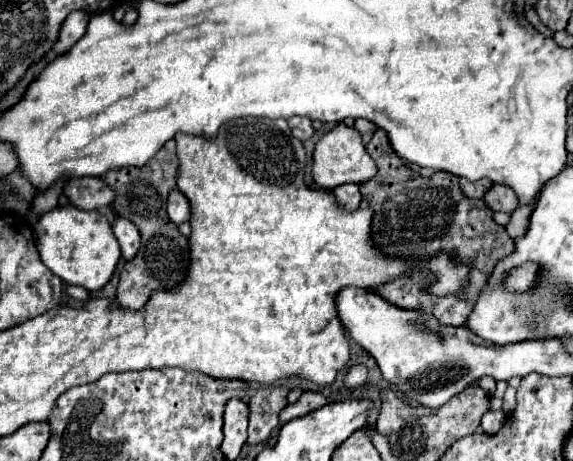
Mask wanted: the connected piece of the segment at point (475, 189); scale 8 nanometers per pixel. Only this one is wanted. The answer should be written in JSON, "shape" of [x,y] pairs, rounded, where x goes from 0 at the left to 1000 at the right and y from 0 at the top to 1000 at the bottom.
{"shape":[[[805,386],[801,395],[805,395],[805,412],[812,416],[812,425],[818,425],[818,430],[825,430],[825,434],[843,430],[843,425],[846,425],[846,416],[850,416],[850,412],[860,403],[860,399],[857,399],[850,386],[832,390],[832,395],[818,395],[818,390]]]}

